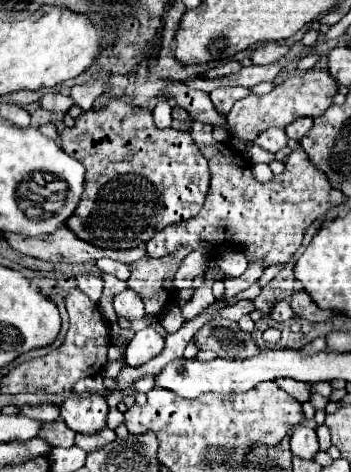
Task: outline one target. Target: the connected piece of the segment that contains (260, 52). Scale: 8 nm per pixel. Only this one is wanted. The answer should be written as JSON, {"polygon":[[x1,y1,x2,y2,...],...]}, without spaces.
{"polygon":[[265,43,251,51,251,61,253,65,269,65,269,63,279,61,283,55,287,55,287,51,289,47,283,47,277,43]]}

